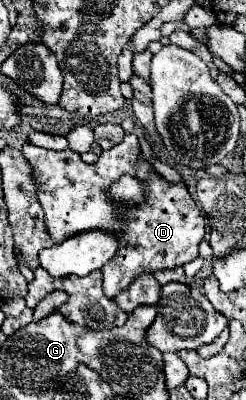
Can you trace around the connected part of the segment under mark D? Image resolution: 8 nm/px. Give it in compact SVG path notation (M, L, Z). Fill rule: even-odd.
M128 133L122 143L102 151L92 165L86 165L72 149L46 151L32 143L22 145L22 155L32 167L36 197L44 211L44 225L54 243L92 229L104 229L106 233L116 233L116 237L120 237L120 249L112 261L102 267L102 287L108 299L114 299L122 289L128 289L128 285L144 273L186 265L198 257L198 245L206 233L200 207L194 203L182 181L168 183L150 167L150 163L140 161L136 135ZM122 175L132 175L144 185L144 203L136 207L112 203L108 189Z

